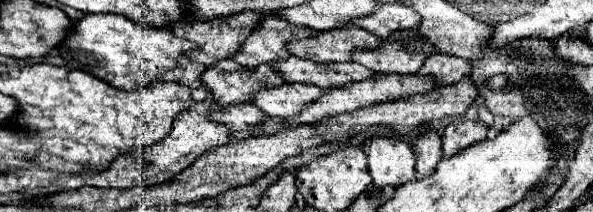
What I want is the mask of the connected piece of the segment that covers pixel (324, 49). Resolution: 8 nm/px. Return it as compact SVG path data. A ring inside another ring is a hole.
M349 23L343 29L333 29L309 39L291 41L287 49L301 59L311 59L317 63L339 63L351 61L351 53L355 49L377 49L379 45L381 41L377 35Z

